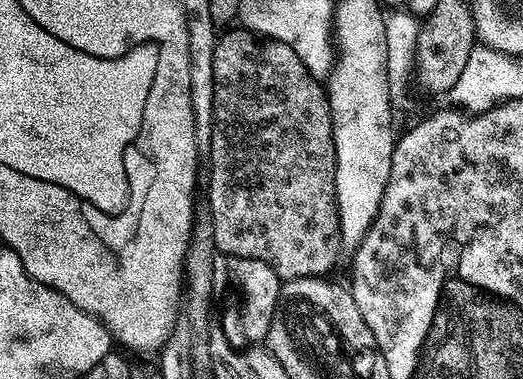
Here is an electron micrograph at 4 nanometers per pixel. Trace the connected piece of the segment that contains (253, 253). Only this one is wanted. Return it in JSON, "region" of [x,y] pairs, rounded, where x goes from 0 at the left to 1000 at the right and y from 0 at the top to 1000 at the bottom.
{"region":[[[468,71],[447,74],[434,74],[415,100],[411,150],[405,166],[411,256],[403,388],[398,401],[398,420],[402,420],[402,533],[398,533],[398,549],[405,567],[411,660],[432,678],[497,683],[497,694],[512,694],[512,704],[520,704],[520,715],[528,715],[528,726],[539,741],[564,741],[576,731],[623,731],[629,723],[629,710],[644,694],[646,675],[658,668],[646,528],[642,525],[642,398],[639,396],[631,259],[618,216],[585,185],[581,166],[574,166],[566,135],[558,135],[558,124],[533,108],[520,108],[516,100],[501,95],[499,87],[484,87],[482,79]]]}

